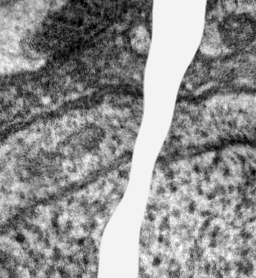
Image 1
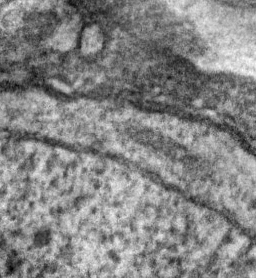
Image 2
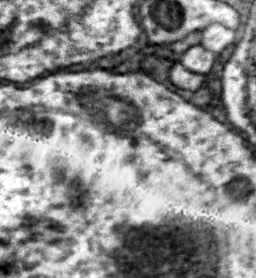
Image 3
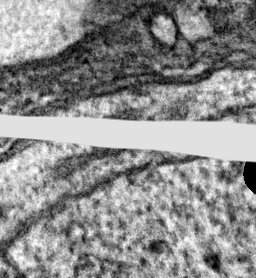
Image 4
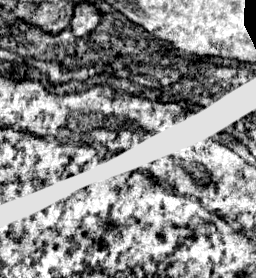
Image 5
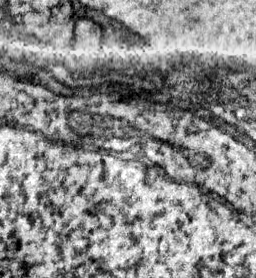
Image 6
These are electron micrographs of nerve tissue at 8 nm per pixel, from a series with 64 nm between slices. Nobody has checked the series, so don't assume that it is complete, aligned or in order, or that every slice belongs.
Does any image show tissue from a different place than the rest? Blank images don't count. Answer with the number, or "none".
3

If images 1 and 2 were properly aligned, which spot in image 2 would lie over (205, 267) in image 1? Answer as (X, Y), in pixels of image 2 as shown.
(56, 266)

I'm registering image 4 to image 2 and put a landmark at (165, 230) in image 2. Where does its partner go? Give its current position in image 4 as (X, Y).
(90, 237)

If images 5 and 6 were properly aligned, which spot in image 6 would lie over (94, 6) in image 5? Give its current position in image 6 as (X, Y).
(96, 22)

